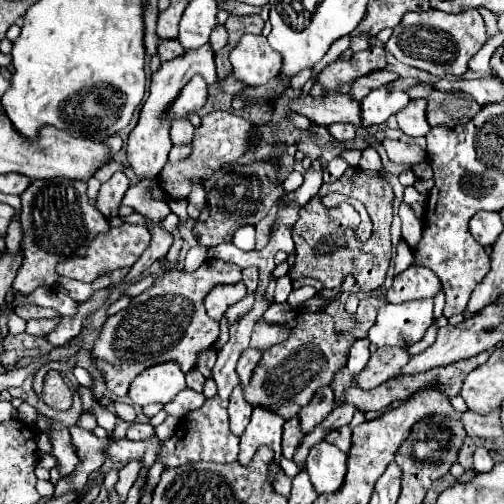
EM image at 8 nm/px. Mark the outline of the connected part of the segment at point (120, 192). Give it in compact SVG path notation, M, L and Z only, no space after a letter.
M122 171L114 173L106 183L102 183L96 207L106 217L116 217L118 215L118 205L120 205L122 197L124 197L126 189L128 189L128 185L124 185L124 173Z

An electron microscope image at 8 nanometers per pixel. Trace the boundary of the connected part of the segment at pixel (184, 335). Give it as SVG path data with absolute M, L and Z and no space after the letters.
M206 261L194 273L170 269L148 291L136 295L126 309L108 317L102 335L92 349L108 389L114 395L124 397L140 371L164 361L180 363L184 373L194 369L196 355L218 339L218 323L208 317L204 297L212 285L238 281L242 281L242 269L224 261Z

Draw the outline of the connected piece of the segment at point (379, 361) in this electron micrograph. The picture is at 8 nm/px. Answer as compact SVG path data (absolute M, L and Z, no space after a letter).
M404 347L376 349L364 371L358 375L356 385L362 389L374 389L376 385L396 377L408 361L410 361L410 353Z

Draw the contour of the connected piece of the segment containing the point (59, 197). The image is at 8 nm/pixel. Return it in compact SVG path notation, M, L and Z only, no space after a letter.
M58 177L56 181L36 179L20 195L24 261L14 279L14 291L32 293L38 287L48 287L48 285L56 287L56 283L60 281L60 275L56 273L56 265L62 259L70 259L72 255L84 255L92 237L108 231L110 227L108 219L94 205L90 205L86 189L88 189L86 181L64 181L64 177Z

